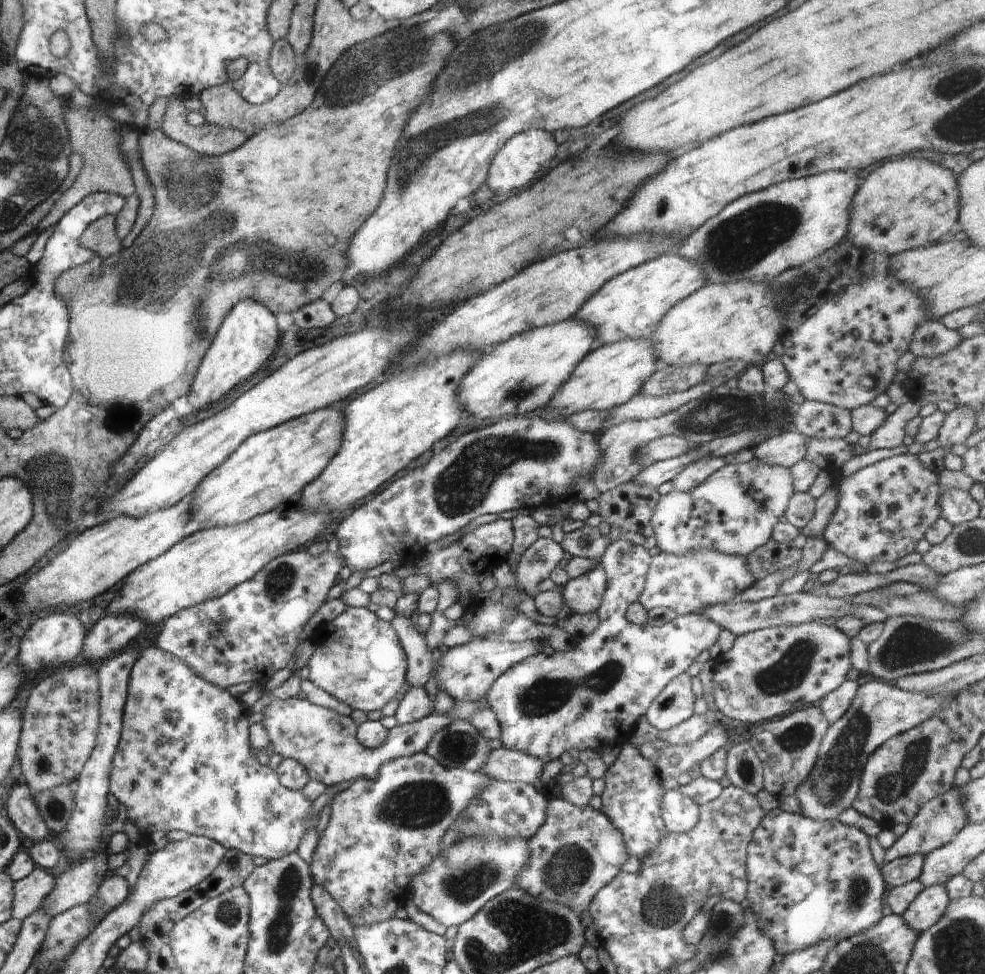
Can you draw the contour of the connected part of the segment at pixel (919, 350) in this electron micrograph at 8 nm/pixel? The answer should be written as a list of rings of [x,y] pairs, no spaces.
[[[928,318],[912,335],[909,351],[916,357],[934,358],[958,346],[962,339],[957,330],[948,329],[940,320]]]

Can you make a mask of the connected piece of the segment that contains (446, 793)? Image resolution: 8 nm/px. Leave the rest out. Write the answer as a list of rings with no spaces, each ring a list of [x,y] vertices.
[[[426,751],[413,754],[412,756],[403,756],[383,762],[378,769],[378,774],[373,778],[359,778],[349,788],[342,792],[336,793],[330,806],[330,819],[327,828],[324,828],[319,835],[316,850],[314,851],[312,860],[309,862],[309,871],[311,872],[313,882],[322,886],[324,890],[338,903],[343,910],[352,926],[371,925],[372,923],[381,923],[394,918],[396,910],[405,904],[408,887],[411,880],[419,875],[422,871],[426,871],[430,863],[440,855],[442,836],[450,826],[453,826],[457,819],[461,816],[464,807],[470,802],[470,799],[489,781],[485,774],[480,771],[473,773],[456,767],[448,768],[441,765],[435,758],[428,756]]]

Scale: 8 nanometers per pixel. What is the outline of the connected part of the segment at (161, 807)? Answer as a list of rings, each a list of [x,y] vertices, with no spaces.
[[[147,647],[138,654],[137,662],[133,666],[129,680],[128,697],[125,704],[124,730],[121,733],[120,746],[117,749],[111,774],[110,792],[122,803],[128,814],[128,820],[135,824],[140,832],[151,835],[161,835],[171,830],[182,830],[191,835],[205,836],[219,842],[225,849],[238,849],[244,854],[256,857],[262,856],[266,860],[279,859],[290,851],[296,851],[308,827],[313,825],[311,800],[308,800],[300,791],[293,791],[282,786],[277,772],[268,765],[262,765],[256,759],[251,744],[248,721],[249,711],[244,710],[240,698],[231,696],[223,688],[206,682],[203,677],[195,675],[190,667],[173,654],[167,653],[158,647]]]

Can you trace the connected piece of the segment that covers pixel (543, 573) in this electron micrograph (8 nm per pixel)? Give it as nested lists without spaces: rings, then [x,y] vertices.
[[[540,537],[523,553],[513,568],[519,590],[527,595],[536,596],[540,592],[539,582],[550,578],[553,570],[564,558],[564,549],[554,539]]]

